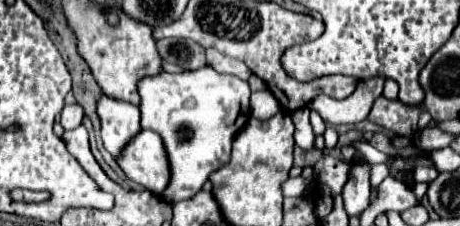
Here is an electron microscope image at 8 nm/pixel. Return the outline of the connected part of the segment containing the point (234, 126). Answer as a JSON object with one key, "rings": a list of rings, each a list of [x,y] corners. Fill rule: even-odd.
{"rings":[[[213,68],[195,72],[149,76],[139,82],[141,126],[155,130],[167,148],[171,164],[171,182],[163,200],[175,204],[195,196],[209,174],[229,162],[231,142],[249,118],[249,84],[231,74],[219,74]]]}

